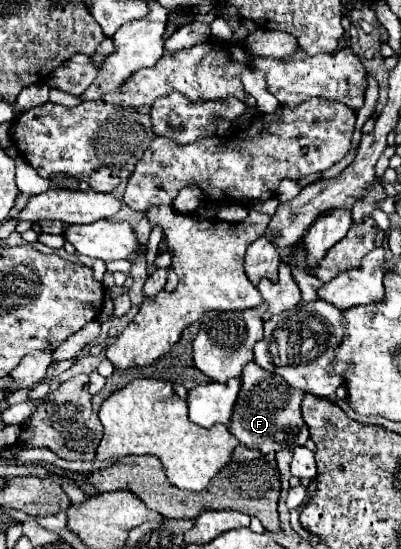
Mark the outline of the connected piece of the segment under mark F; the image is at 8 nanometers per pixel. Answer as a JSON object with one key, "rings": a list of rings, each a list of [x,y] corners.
{"rings":[[[254,360],[248,362],[242,370],[242,390],[236,402],[236,416],[232,418],[230,432],[240,440],[240,444],[248,448],[258,448],[262,454],[278,452],[278,450],[294,450],[296,446],[304,446],[310,438],[308,426],[302,420],[300,402],[304,392],[292,388],[280,376],[260,368]]]}

